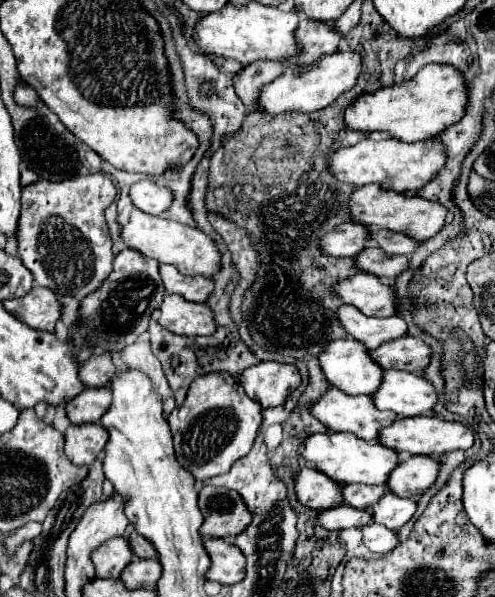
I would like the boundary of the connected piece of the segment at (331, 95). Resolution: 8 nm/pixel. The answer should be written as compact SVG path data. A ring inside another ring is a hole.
M334 52L330 56L320 58L314 66L286 70L274 82L266 84L258 96L258 108L268 116L278 116L286 112L316 112L330 106L342 92L350 90L356 84L360 74L360 54L356 52Z

